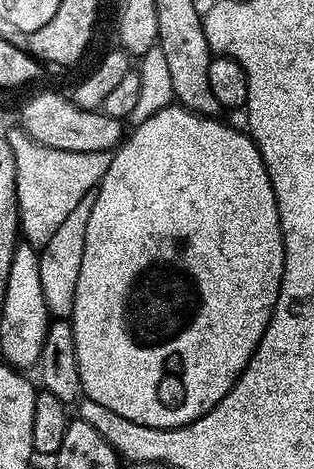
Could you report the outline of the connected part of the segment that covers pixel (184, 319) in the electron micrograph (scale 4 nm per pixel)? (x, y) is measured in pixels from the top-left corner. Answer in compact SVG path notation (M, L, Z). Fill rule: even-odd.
M177 103L157 111L146 122L133 126L132 132L113 150L111 166L108 167L107 173L104 174L97 187L96 203L92 203L92 215L88 215L86 234L84 235L84 255L80 259L80 279L76 279L76 303L74 304L72 318L74 342L76 343L76 363L80 367L80 383L82 384L83 394L89 400L101 403L104 407L109 407L111 411L116 411L116 415L124 415L124 419L132 419L132 423L140 423L144 427L171 429L172 427L192 423L196 419L200 419L200 415L212 411L212 407L216 407L216 403L220 403L220 399L224 399L224 395L228 395L230 388L238 382L238 376L246 370L246 364L252 359L252 355L268 327L270 316L274 314L276 299L282 282L282 272L284 271L284 243L282 242L280 215L276 207L276 195L272 191L272 183L268 171L264 167L264 159L260 155L257 143L254 142L254 138L250 136L249 132L242 130L241 133L240 130L225 125L222 119L218 117L203 117L201 113L193 113L183 109Z

